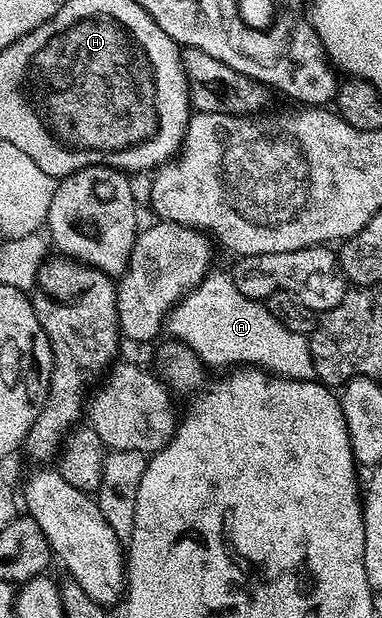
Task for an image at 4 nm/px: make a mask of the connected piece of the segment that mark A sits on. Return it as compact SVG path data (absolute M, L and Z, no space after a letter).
M208 273L197 287L193 287L187 295L175 303L165 322L166 333L172 339L183 342L190 348L200 363L211 366L227 366L223 368L239 368L244 364L278 374L284 378L316 377L315 359L311 356L311 343L308 335L298 334L285 326L273 316L273 312L260 299L250 298L239 289L236 279L227 274Z

